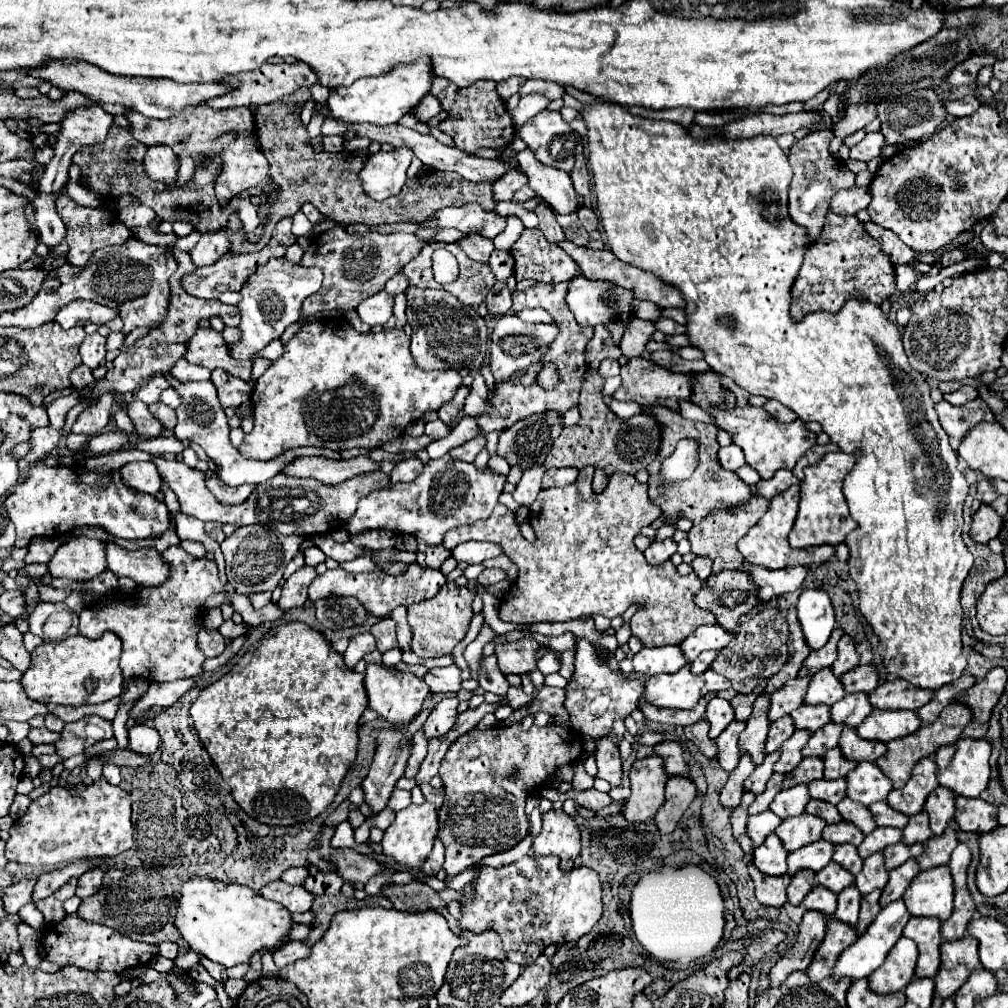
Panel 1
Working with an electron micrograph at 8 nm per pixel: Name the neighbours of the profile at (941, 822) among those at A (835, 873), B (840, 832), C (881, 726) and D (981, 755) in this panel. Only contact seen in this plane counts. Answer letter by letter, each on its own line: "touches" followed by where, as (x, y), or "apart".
A: apart
B: apart
C: apart
D: touches (947, 788)

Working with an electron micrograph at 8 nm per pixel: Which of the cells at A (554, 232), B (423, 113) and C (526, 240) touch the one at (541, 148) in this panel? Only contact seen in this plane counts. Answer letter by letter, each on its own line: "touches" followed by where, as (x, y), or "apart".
A: apart
B: apart
C: apart

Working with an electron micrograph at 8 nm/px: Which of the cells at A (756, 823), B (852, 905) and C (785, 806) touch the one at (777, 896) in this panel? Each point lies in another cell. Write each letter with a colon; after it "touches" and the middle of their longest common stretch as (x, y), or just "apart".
A: apart
B: apart
C: apart

